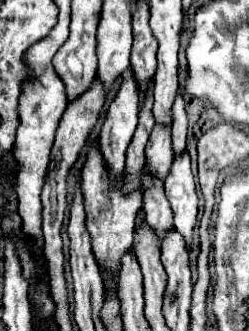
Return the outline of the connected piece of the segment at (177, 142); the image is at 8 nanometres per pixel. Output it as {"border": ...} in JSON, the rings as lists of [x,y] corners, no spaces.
{"border":[[[178,94],[174,102],[174,126],[172,126],[172,150],[174,154],[182,154],[186,150],[186,130],[188,130],[188,118],[186,118],[186,102],[184,96]]]}

